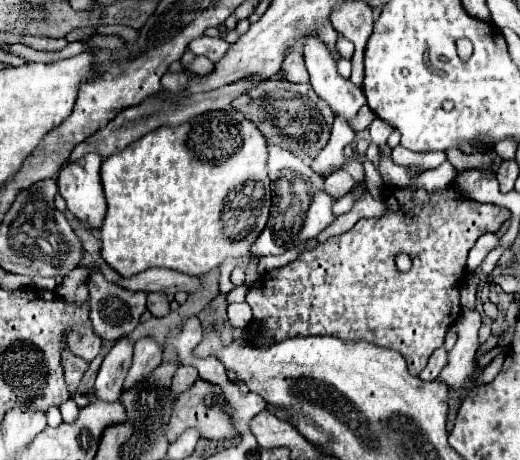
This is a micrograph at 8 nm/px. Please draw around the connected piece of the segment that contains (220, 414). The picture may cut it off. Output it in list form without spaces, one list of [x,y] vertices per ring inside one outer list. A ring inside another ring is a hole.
[[[198,379],[188,391],[184,391],[176,397],[176,403],[172,407],[172,415],[170,415],[170,419],[166,423],[166,431],[164,431],[164,437],[168,439],[168,443],[174,443],[186,429],[196,429],[200,433],[200,437],[204,437],[208,441],[232,441],[234,437],[240,437],[240,431],[232,423],[224,393],[216,391],[216,389],[218,389],[218,385]],[[208,395],[214,397],[214,405],[210,405],[210,407],[204,403],[204,399]]]

